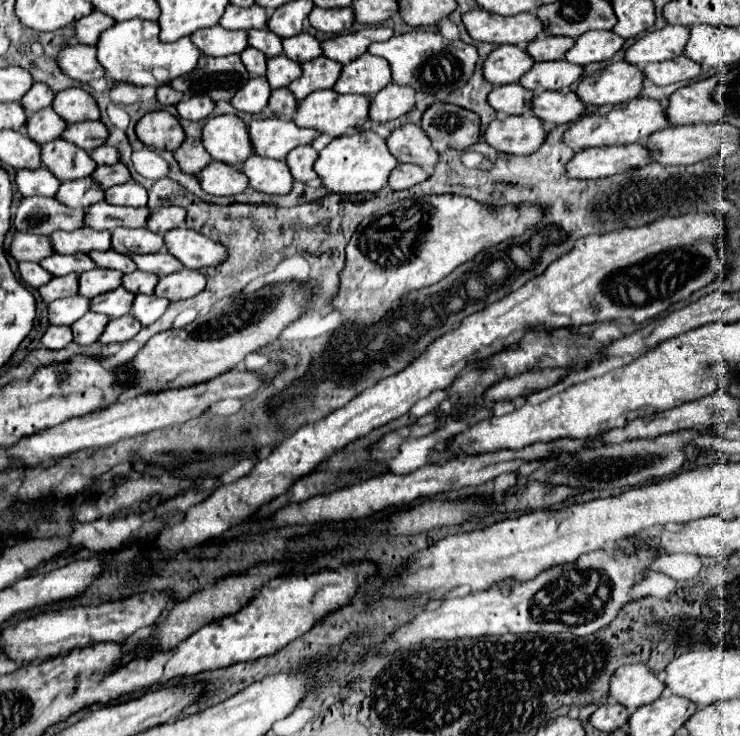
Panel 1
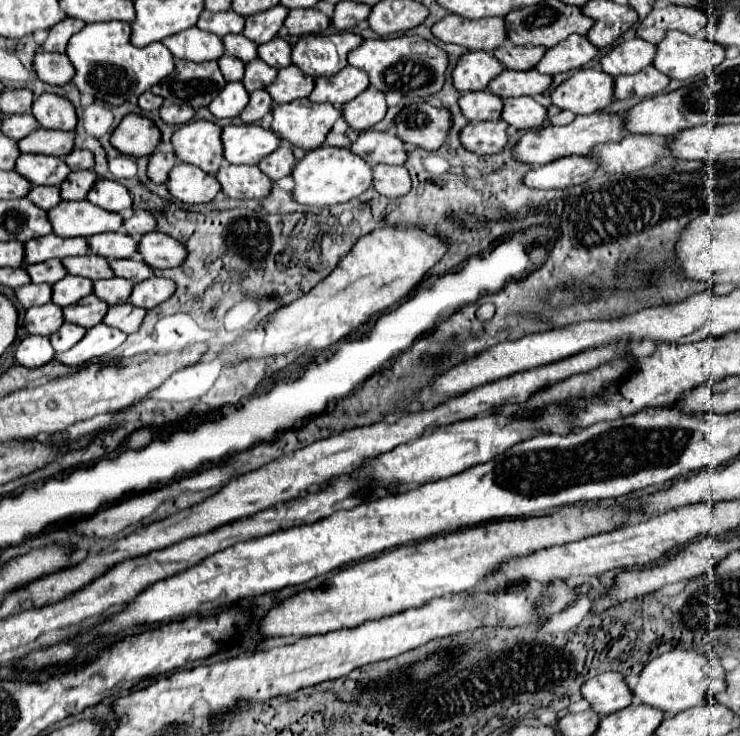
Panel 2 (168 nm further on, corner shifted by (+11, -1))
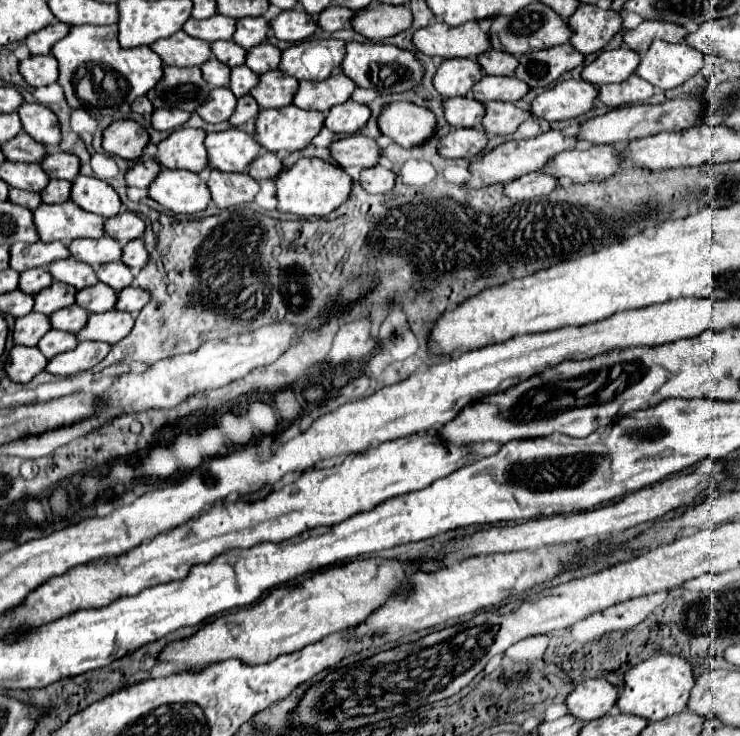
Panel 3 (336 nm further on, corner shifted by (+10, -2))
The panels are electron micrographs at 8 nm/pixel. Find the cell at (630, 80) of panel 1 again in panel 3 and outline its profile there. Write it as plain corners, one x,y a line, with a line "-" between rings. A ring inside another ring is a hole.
568,79
546,89
530,103
532,117
546,121
562,121
588,113
594,107
598,89
582,79

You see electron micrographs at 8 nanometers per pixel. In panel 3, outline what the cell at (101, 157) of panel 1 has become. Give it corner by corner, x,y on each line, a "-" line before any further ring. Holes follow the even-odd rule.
48,153
42,159
42,169
48,173
50,179
64,179
64,181
74,181
80,171
80,159
72,153

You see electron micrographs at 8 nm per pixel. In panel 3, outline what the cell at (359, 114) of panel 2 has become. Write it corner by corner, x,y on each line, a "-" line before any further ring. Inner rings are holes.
348,99
346,103
334,105
330,109
330,113
326,115
324,125
332,131
332,133
344,133
344,135
352,135
356,131
360,131
366,121
370,119
370,109
362,103
356,103
352,99

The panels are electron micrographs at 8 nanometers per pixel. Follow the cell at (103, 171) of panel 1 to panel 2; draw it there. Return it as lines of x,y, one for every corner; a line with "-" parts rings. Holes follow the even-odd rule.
95,170
71,172
67,176
67,180
59,186
61,198
63,200
85,200
93,182
97,182
97,180
99,180
99,176
95,174

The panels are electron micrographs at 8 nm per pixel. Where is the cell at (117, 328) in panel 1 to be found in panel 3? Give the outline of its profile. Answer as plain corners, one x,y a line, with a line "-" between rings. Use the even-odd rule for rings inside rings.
84,341
84,343
78,343
74,351
68,351
50,359
44,371
52,375
60,375
60,377
70,377
98,365
108,355
108,351
110,351
108,343

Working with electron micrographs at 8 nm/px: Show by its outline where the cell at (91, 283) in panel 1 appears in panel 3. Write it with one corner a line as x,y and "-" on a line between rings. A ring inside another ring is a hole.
54,281
50,287
42,289
38,295
34,295
34,309
32,311
42,313
42,315
52,315
58,309
70,307
74,303
74,293
76,293
74,287

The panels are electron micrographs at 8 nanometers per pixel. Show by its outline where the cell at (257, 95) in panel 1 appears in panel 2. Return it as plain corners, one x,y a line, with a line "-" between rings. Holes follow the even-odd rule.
229,82
225,90
209,104
209,110
213,112
215,118
233,118
239,116
241,110
249,102
249,92
241,82

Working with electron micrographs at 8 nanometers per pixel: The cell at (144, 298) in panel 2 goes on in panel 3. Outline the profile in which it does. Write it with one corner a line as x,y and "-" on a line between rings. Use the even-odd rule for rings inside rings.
130,285
130,287
126,287
126,289
122,289
122,291
118,293
116,309
128,311
128,313
136,315
148,301
150,301
150,295
148,295
146,291
142,291
142,289
136,287
136,285

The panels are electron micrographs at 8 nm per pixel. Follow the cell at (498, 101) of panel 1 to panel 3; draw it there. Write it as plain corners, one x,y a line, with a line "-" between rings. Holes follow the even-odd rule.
470,95
444,99
444,119
450,123
450,127
482,129
482,115
484,105
470,99

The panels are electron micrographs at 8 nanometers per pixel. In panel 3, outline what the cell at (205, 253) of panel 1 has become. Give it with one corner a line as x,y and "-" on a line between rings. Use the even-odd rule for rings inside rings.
134,239
122,247
122,263
126,263
132,271
138,271
146,265
148,253
144,249
142,239

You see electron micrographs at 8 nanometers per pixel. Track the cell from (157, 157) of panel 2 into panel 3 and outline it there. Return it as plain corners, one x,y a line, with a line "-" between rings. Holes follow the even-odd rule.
154,159
148,161
136,161
134,167
130,167
126,171
126,185
134,185
134,187
142,187
148,189
150,183
154,181
154,177
160,173
160,165

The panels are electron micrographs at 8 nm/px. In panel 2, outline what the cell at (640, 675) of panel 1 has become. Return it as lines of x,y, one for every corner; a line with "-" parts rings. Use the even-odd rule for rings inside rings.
603,672
587,680
581,686
581,694
601,716
623,710
633,702
633,690
619,672

